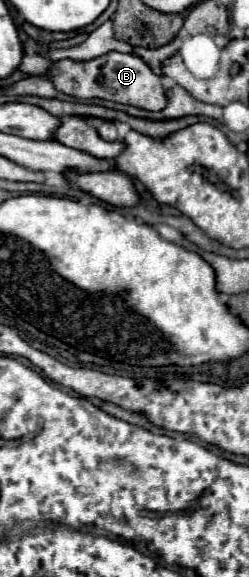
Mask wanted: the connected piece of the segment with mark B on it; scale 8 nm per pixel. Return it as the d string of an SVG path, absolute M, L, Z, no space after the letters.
M111 51L111 53L105 53L91 61L61 59L49 67L47 77L57 87L57 91L79 97L79 99L99 97L99 99L107 99L107 101L115 101L115 103L141 107L147 111L161 111L167 105L165 87L161 83L161 73L153 71L137 55L131 55L131 53Z

